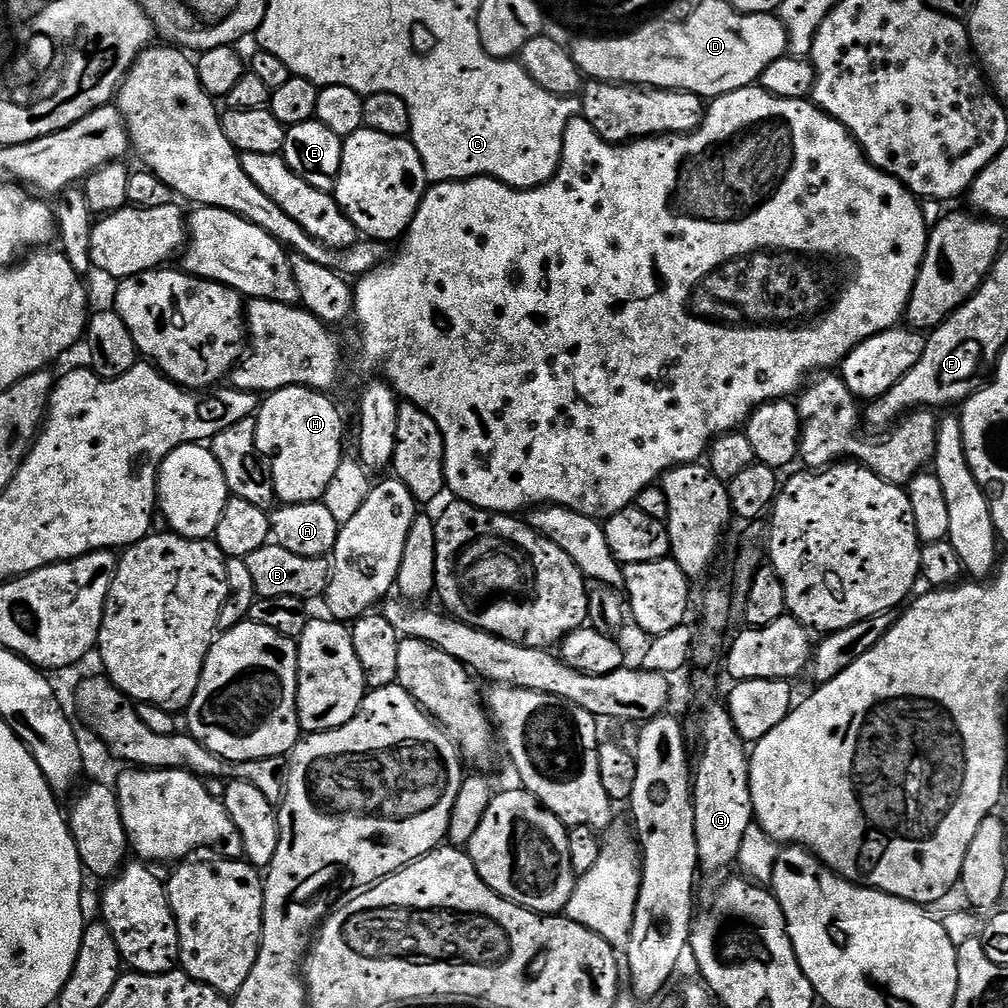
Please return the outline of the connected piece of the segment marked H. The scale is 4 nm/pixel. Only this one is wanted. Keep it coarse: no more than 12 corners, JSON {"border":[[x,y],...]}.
{"border":[[319,389],[257,409],[256,445],[283,505],[321,501],[344,422]]}

